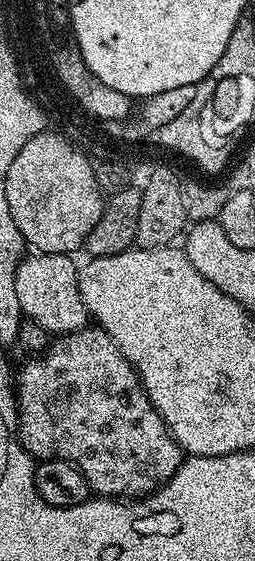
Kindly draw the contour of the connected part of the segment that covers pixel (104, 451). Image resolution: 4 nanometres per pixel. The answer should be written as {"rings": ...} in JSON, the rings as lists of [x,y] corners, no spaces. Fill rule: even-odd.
{"rings":[[[98,326],[60,335],[44,356],[31,360],[17,372],[19,441],[23,449],[41,460],[67,460],[85,474],[85,482],[99,498],[142,498],[169,482],[182,466],[185,453],[149,402],[147,391],[125,354]]]}

